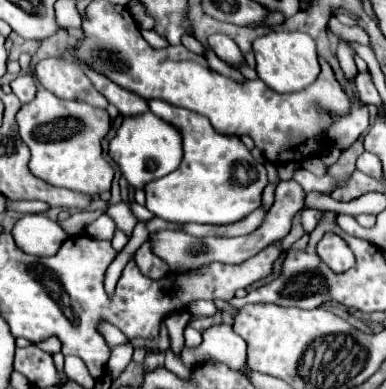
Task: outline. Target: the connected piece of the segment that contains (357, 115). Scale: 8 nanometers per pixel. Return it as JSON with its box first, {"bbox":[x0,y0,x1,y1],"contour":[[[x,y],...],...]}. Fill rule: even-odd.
{"bbox":[328,85,368,149],"contour":[[[350,85],[344,87],[344,91],[348,93],[350,101],[352,101],[352,111],[350,115],[346,115],[344,119],[336,119],[336,123],[328,129],[328,137],[330,141],[338,147],[338,149],[348,149],[368,127],[368,109],[362,105],[356,103],[354,95],[352,95],[352,89]]]}

